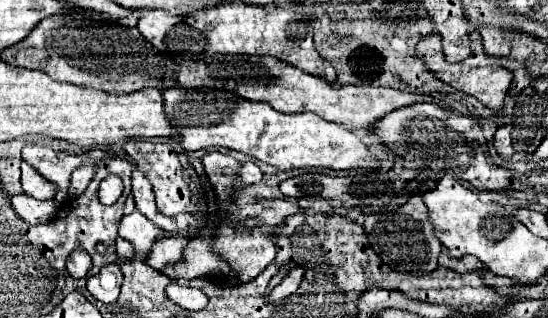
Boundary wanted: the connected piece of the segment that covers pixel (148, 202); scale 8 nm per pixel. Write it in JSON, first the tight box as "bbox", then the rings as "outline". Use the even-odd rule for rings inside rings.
{"bbox":[133,169,177,231],"outline":[[[137,169],[133,171],[133,199],[137,209],[157,227],[163,227],[167,231],[175,231],[177,225],[173,225],[173,219],[167,215],[161,215],[155,207],[155,197],[151,191],[151,185],[147,183],[147,177],[141,175]]]}

